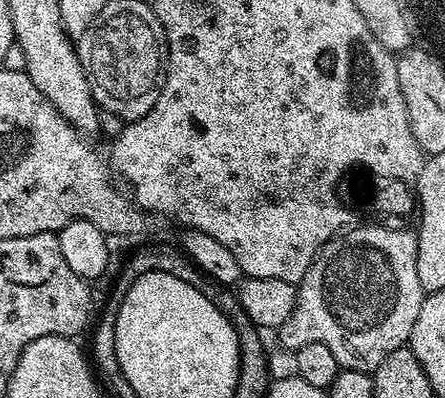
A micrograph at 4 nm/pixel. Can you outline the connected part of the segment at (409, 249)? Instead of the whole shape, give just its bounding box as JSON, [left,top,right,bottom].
[277,227,424,373]

